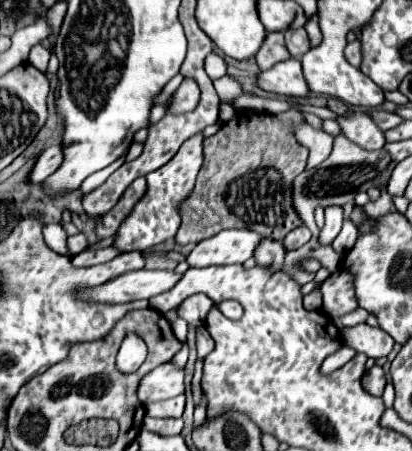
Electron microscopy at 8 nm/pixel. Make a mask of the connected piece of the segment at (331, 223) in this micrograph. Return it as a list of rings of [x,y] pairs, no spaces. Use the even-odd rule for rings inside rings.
[[[341,206],[325,208],[325,226],[319,234],[319,242],[321,244],[331,244],[335,240],[335,236],[339,234],[341,226],[343,226],[343,208]]]

